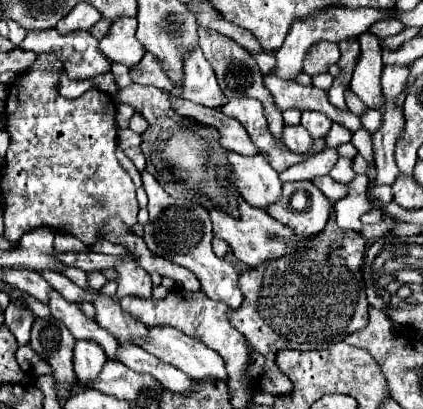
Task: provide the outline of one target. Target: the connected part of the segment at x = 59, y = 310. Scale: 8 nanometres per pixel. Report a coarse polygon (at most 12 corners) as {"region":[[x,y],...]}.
{"region":[[49,292],[51,314],[79,340],[95,340],[115,358],[117,340],[79,304]]}

